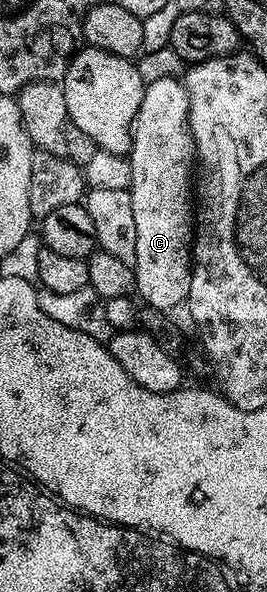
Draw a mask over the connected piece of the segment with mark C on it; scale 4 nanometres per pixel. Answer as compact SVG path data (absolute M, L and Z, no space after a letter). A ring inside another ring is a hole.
M154 79L146 83L146 92L142 95L140 109L134 118L134 128L130 130L132 141L130 142L129 160L132 165L132 181L129 185L132 197L132 213L136 216L136 261L134 262L134 286L137 294L142 294L142 303L148 307L155 307L159 313L170 313L173 307L178 307L190 298L190 282L192 281L192 207L190 211L190 170L195 170L196 156L194 153L194 134L190 131L190 110L188 109L188 93L186 84L178 79Z

